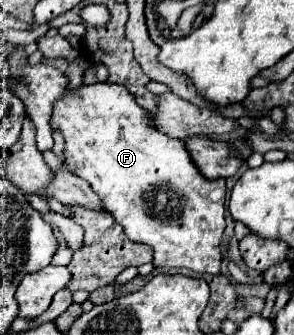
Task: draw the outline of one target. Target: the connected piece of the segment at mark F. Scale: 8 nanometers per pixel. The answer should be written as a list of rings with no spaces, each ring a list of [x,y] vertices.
[[[95,83],[95,85],[83,85],[77,93],[67,91],[63,95],[63,99],[55,103],[51,123],[53,123],[53,129],[61,129],[61,133],[65,135],[65,163],[67,163],[69,171],[73,171],[75,175],[79,175],[91,183],[95,195],[101,199],[101,203],[105,203],[105,209],[113,215],[113,219],[117,219],[117,223],[121,223],[121,227],[129,239],[149,243],[153,247],[153,265],[155,267],[187,267],[197,273],[201,273],[201,271],[215,273],[215,275],[221,273],[221,263],[223,263],[221,235],[225,231],[225,189],[227,189],[225,183],[227,181],[225,179],[213,179],[213,181],[205,179],[201,175],[201,171],[197,171],[197,165],[193,163],[193,159],[189,159],[189,151],[187,151],[185,143],[181,139],[173,139],[173,137],[165,135],[163,131],[157,131],[157,127],[153,127],[153,121],[149,119],[149,113],[137,105],[133,95],[123,85]]]

